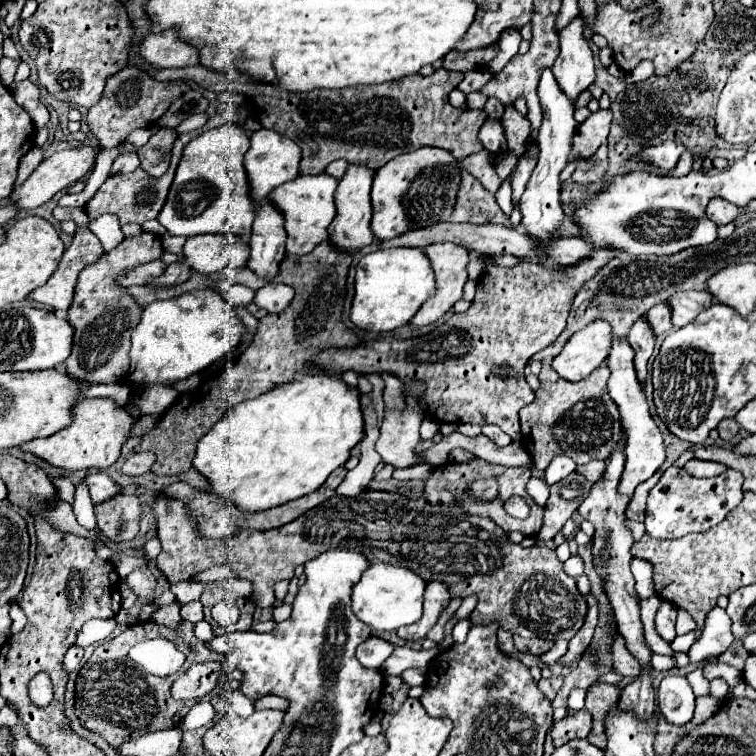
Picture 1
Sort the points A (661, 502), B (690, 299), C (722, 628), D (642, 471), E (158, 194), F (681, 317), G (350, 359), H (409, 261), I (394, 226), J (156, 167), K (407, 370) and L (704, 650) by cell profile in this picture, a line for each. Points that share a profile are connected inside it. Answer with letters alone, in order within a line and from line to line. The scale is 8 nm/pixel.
A
B F
C L
D
E
G K
H
I
J

